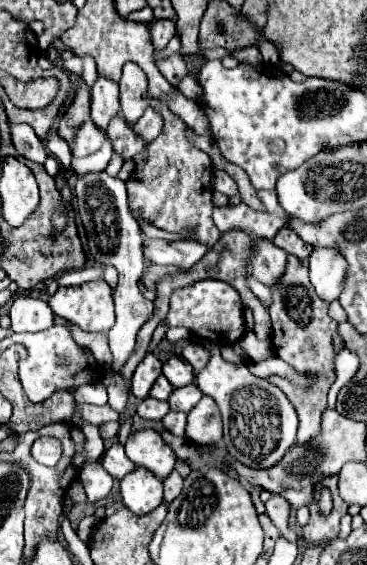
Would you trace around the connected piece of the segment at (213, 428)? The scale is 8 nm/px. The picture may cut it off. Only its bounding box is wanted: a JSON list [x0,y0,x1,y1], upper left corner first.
[186,395,222,445]

